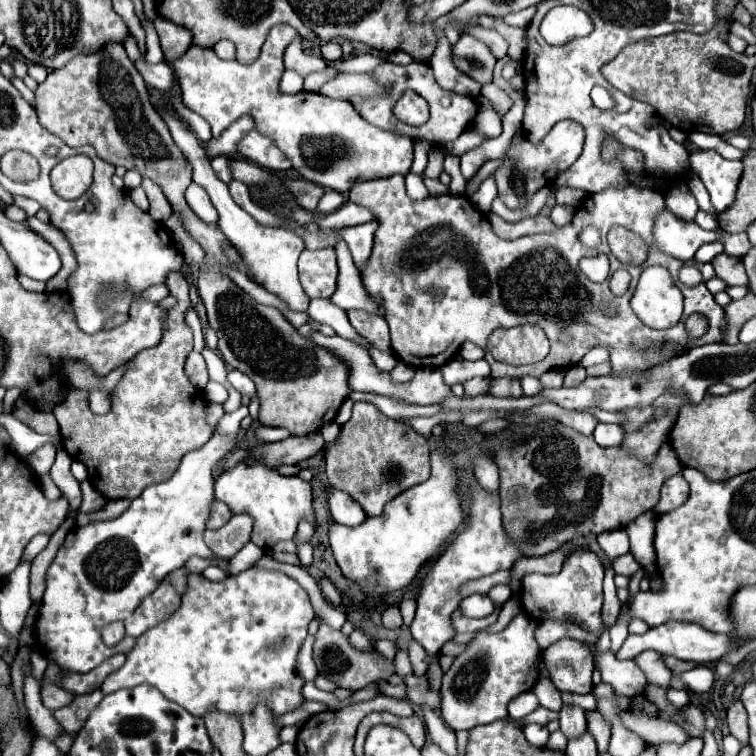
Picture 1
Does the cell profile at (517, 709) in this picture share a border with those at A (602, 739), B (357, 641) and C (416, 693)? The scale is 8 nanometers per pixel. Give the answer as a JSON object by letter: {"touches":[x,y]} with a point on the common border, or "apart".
{"A":"apart","B":"apart","C":"apart"}

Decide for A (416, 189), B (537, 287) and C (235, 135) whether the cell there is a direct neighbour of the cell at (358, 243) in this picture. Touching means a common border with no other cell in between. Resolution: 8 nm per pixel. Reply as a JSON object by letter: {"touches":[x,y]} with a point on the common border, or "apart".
{"A":"apart","B":{"touches":[372,245]},"C":"apart"}

